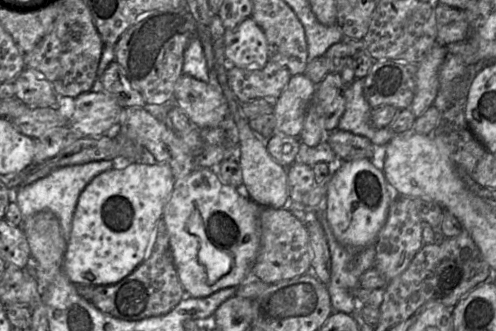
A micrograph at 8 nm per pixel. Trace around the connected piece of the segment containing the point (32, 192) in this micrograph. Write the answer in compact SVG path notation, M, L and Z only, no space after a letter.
M100 160L58 168L34 183L17 189L16 203L24 219L43 210L52 211L58 218L64 238L68 241L72 220L81 192L93 178L110 169L121 169L132 163L128 160Z

